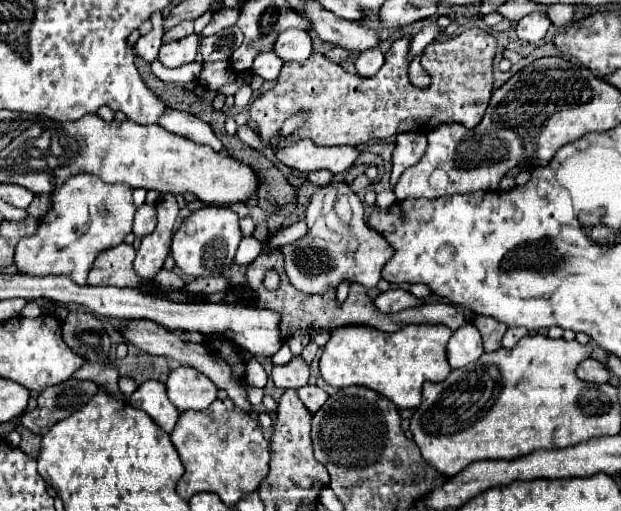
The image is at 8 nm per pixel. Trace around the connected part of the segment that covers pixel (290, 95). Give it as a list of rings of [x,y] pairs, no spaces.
[[[469,29],[469,31],[461,33],[459,37],[427,45],[425,53],[423,53],[423,65],[431,73],[431,79],[433,79],[433,83],[427,89],[417,89],[409,83],[407,51],[409,51],[409,39],[407,37],[397,39],[393,43],[393,47],[389,49],[387,61],[381,67],[381,71],[369,79],[355,77],[355,75],[347,73],[341,65],[329,61],[321,53],[313,53],[305,63],[283,63],[283,69],[281,69],[281,75],[279,75],[275,87],[269,89],[267,93],[259,95],[249,107],[249,113],[259,127],[261,139],[269,141],[271,137],[275,137],[279,127],[285,123],[285,119],[289,119],[295,113],[309,115],[307,123],[305,123],[305,133],[295,133],[291,137],[279,139],[277,145],[281,145],[281,147],[295,143],[299,139],[311,139],[315,145],[323,145],[323,147],[325,145],[329,145],[329,147],[331,145],[363,147],[371,141],[389,139],[389,137],[393,137],[397,133],[405,133],[405,131],[429,133],[433,127],[443,125],[443,123],[461,123],[469,129],[479,125],[479,121],[489,105],[489,99],[491,99],[491,87],[493,87],[491,65],[493,65],[493,57],[497,51],[495,37],[491,37],[489,33],[485,33],[481,29]]]

